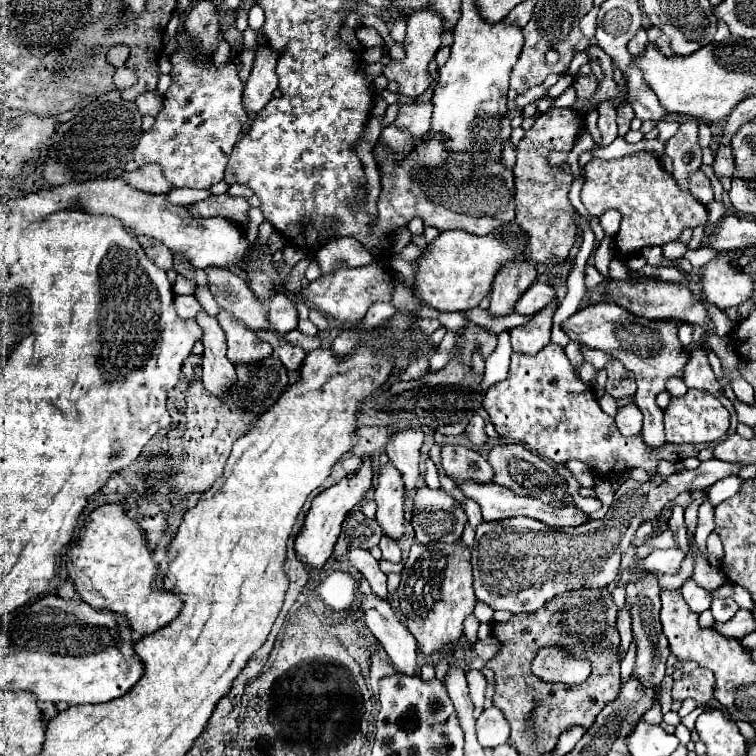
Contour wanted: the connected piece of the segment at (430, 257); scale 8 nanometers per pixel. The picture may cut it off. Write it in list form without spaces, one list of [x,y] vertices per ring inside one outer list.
[[[516,222],[496,228],[490,236],[474,236],[464,230],[446,230],[416,260],[414,296],[440,312],[466,312],[480,304],[490,292],[500,266],[522,254],[528,246],[528,236]]]

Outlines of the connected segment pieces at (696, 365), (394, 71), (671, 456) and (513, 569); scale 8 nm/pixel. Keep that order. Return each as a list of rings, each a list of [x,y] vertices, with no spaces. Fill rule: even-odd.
[[[694,348],[692,354],[690,354],[690,360],[684,368],[684,382],[691,382],[691,388],[698,388],[701,390],[708,390],[712,392],[716,398],[722,403],[722,405],[730,413],[730,427],[728,435],[736,433],[738,420],[737,413],[733,406],[733,403],[726,398],[722,386],[718,384],[710,364],[708,364],[708,358],[706,358],[706,350],[704,348]],[[704,376],[708,376],[710,380],[704,380]]]
[[[422,10],[422,12],[414,12],[408,18],[408,30],[406,30],[406,38],[404,38],[404,52],[406,52],[406,56],[402,60],[398,60],[398,62],[390,62],[384,68],[384,76],[388,80],[396,80],[398,82],[398,92],[400,94],[416,98],[416,96],[420,96],[422,92],[428,90],[428,86],[432,84],[430,80],[414,80],[414,78],[430,76],[428,64],[434,58],[434,54],[438,52],[440,40],[442,40],[442,16],[440,14],[436,14],[434,10]]]
[[[550,342],[534,356],[522,356],[518,352],[512,354],[508,376],[490,386],[484,408],[500,436],[524,442],[530,450],[554,462],[578,458],[588,464],[598,478],[612,480],[612,476],[622,476],[630,468],[646,468],[652,476],[658,460],[678,462],[698,456],[702,446],[694,444],[666,444],[656,452],[648,452],[640,434],[626,438],[618,432],[614,418],[600,408],[592,394],[592,388],[580,380],[570,360],[566,360],[562,346]]]
[[[712,458],[700,464],[698,470],[683,470],[667,479],[658,474],[654,480],[640,483],[629,477],[616,490],[614,502],[602,520],[590,520],[576,528],[552,528],[532,518],[482,522],[476,528],[472,548],[476,600],[488,604],[492,610],[518,614],[536,612],[544,602],[568,590],[606,588],[616,578],[620,556],[630,546],[638,524],[654,520],[678,494],[710,488],[720,478],[738,474],[740,468],[742,464],[728,464]]]

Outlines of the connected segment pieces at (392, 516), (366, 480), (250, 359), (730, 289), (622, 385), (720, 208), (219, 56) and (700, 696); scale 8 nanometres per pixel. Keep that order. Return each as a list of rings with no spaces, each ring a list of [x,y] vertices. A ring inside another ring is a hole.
[[[392,464],[380,468],[374,502],[378,506],[378,524],[390,538],[398,540],[404,534],[404,484],[402,474]]]
[[[366,456],[364,458],[364,464],[360,466],[358,472],[346,476],[344,480],[340,480],[334,488],[328,488],[324,492],[320,492],[314,500],[312,500],[312,506],[304,518],[304,526],[300,530],[300,534],[296,536],[294,540],[294,548],[296,548],[296,558],[308,566],[308,568],[314,568],[314,570],[320,570],[324,568],[326,560],[330,558],[332,554],[332,548],[336,544],[336,538],[340,534],[340,528],[342,528],[342,522],[346,518],[346,514],[362,500],[364,492],[372,486],[372,460]]]
[[[220,310],[218,322],[226,334],[228,344],[228,358],[234,366],[254,366],[274,354],[272,346],[268,342],[262,342],[254,330],[246,328],[242,322],[232,320],[230,312]]]
[[[738,248],[732,252],[722,252],[704,266],[706,300],[716,304],[720,310],[746,302],[754,286],[754,280],[748,274],[744,274],[736,264],[734,252],[742,252],[742,250]]]
[[[612,358],[612,362],[606,366],[608,372],[608,384],[606,384],[606,392],[614,398],[626,398],[626,396],[634,396],[636,394],[636,380],[634,374],[628,372],[616,358]]]
[[[712,200],[706,208],[708,208],[708,222],[712,222],[712,224],[716,224],[726,212],[726,206],[722,202],[718,202],[718,200]]]
[[[218,34],[218,48],[216,48],[216,52],[214,52],[214,64],[218,64],[218,66],[222,66],[222,64],[226,64],[228,62],[228,56],[230,56],[230,44],[222,38],[222,34]]]
[[[696,668],[684,674],[678,682],[674,682],[672,698],[674,700],[694,698],[702,706],[714,698],[712,692],[714,692],[714,674],[706,668]]]

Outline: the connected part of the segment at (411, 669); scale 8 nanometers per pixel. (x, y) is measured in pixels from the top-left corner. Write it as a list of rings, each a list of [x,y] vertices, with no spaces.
[[[358,594],[358,600],[362,602],[364,608],[366,626],[382,644],[394,668],[404,674],[416,674],[416,658],[418,658],[416,640],[408,632],[408,628],[396,618],[390,604],[374,594]]]

